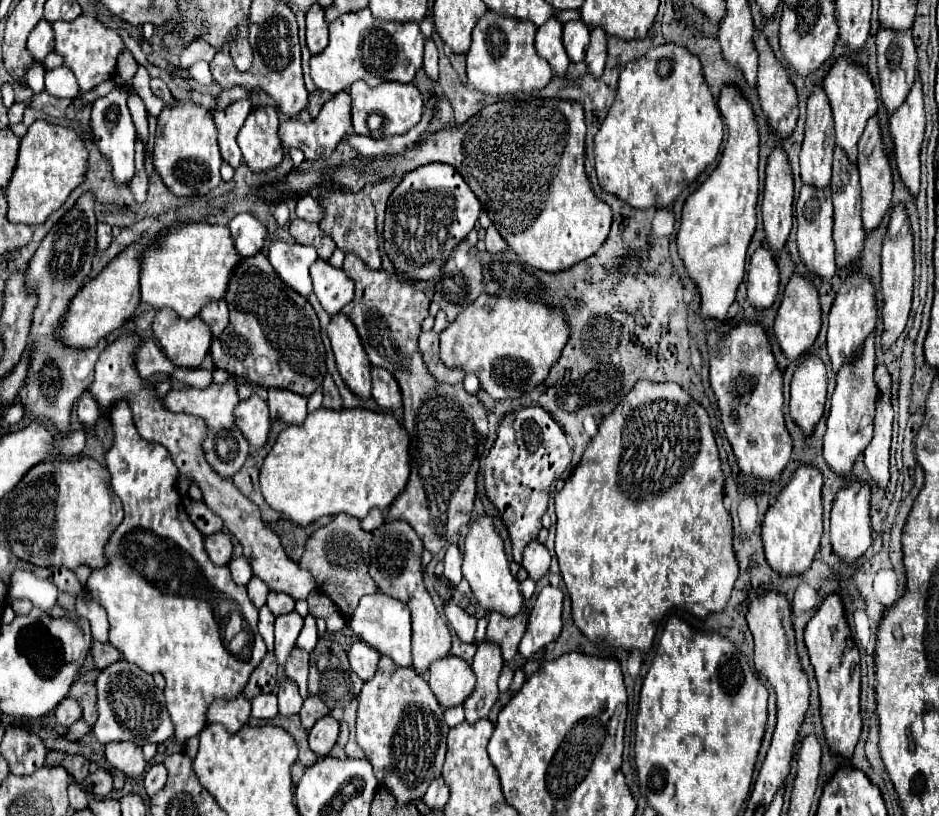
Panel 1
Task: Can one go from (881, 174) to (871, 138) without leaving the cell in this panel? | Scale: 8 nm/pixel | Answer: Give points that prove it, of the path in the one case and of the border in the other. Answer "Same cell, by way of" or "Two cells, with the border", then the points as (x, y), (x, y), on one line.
Same cell, by way of (875, 156)

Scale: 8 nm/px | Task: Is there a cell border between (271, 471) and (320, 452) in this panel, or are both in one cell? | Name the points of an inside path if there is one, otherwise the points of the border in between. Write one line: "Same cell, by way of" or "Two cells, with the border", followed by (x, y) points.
Same cell, by way of (296, 463)

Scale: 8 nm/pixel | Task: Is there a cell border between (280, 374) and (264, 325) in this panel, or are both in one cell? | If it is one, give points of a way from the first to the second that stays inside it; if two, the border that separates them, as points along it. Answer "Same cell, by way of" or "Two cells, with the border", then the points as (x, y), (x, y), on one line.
Same cell, by way of (282, 374), (282, 361)

